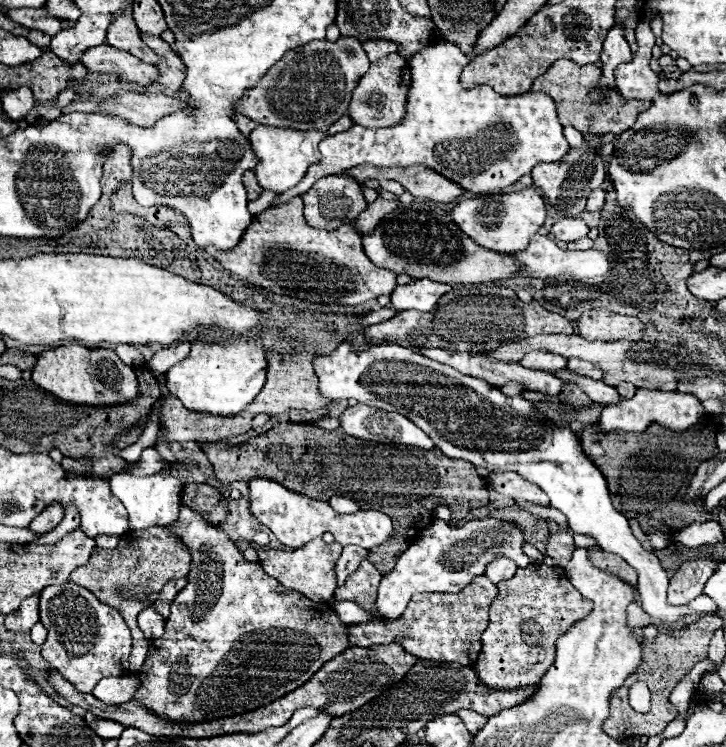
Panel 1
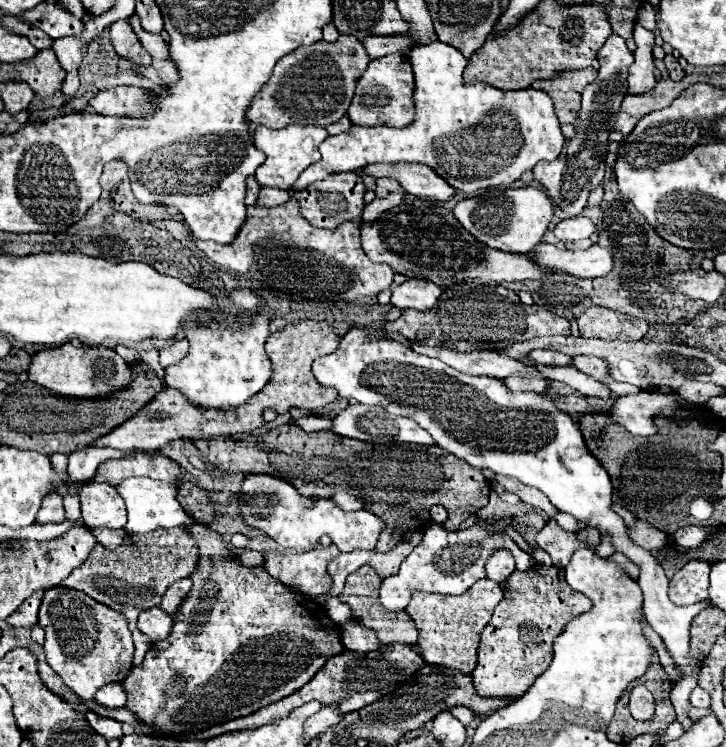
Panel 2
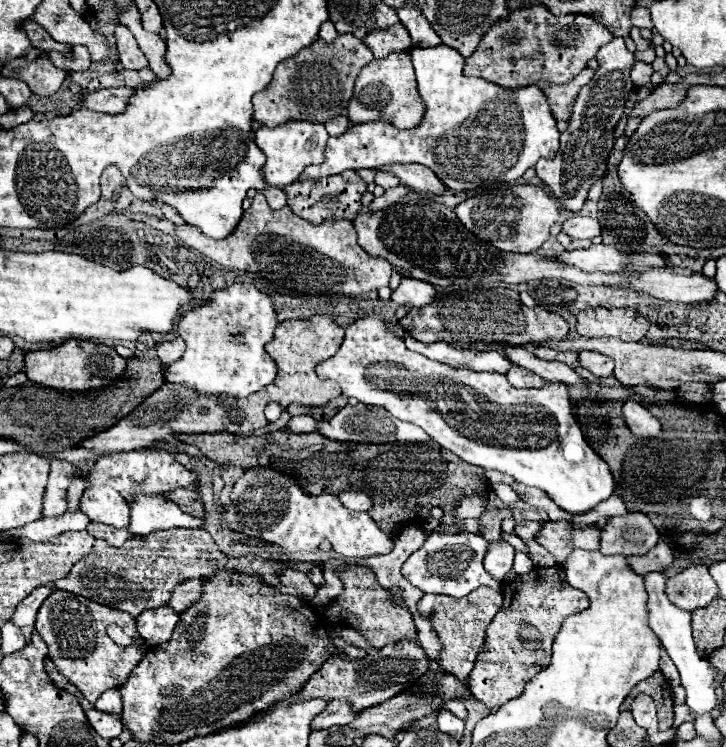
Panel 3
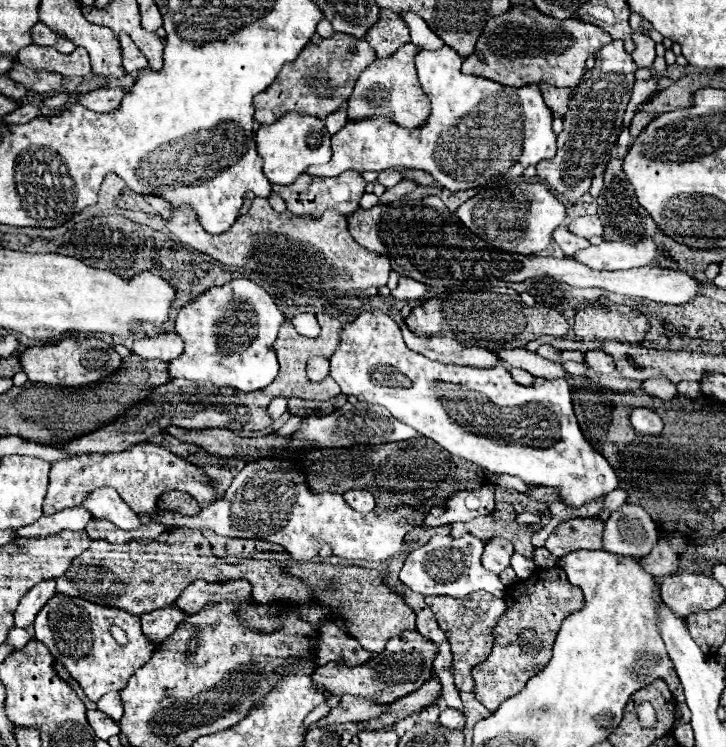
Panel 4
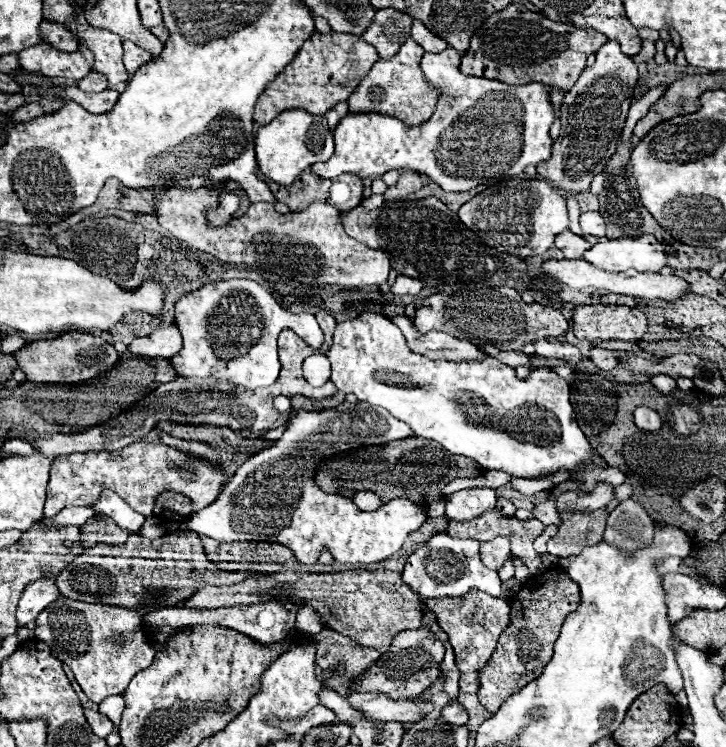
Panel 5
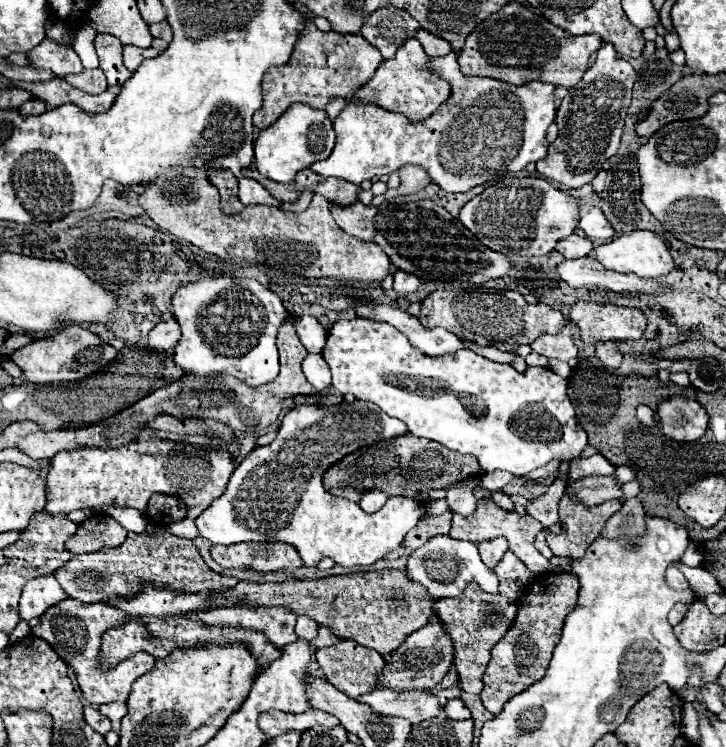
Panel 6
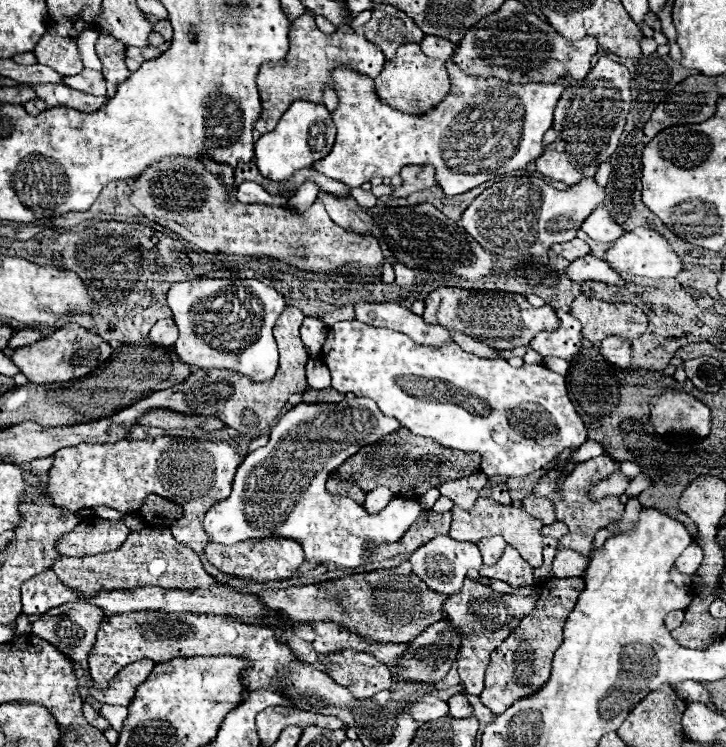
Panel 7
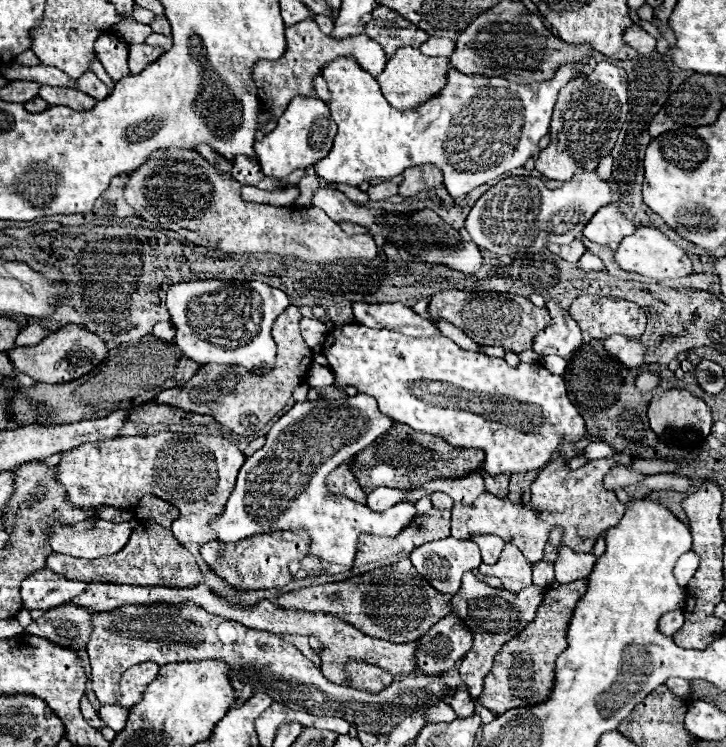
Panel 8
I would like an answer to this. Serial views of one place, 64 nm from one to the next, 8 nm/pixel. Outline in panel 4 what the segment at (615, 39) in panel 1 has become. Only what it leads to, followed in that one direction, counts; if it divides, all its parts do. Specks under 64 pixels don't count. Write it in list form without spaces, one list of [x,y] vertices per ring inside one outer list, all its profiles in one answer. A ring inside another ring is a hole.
[[[612,40],[596,52],[596,66],[588,70],[580,84],[574,88],[568,112],[564,116],[564,130],[558,134],[558,152],[552,160],[542,160],[536,170],[546,184],[560,194],[566,202],[578,204],[588,192],[594,176],[602,176],[610,160],[610,150],[618,140],[622,128],[622,116],[634,86],[636,64],[624,50],[622,40]]]

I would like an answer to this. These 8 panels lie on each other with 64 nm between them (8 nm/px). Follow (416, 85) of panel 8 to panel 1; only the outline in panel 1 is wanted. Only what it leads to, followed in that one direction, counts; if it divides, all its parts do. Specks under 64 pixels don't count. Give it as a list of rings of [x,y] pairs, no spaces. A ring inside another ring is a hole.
[[[398,54],[388,56],[386,60],[372,64],[370,70],[360,78],[352,94],[348,116],[352,118],[354,124],[368,126],[368,128],[398,124],[398,120],[402,120],[404,116],[404,100],[406,100],[408,88],[410,88],[410,66]]]

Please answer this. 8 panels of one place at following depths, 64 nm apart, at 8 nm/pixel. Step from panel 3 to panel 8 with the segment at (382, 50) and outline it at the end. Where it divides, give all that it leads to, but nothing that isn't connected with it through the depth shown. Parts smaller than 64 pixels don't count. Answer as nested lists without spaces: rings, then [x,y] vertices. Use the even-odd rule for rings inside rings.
[[[376,6],[372,10],[372,20],[364,26],[364,34],[376,40],[384,48],[388,58],[392,58],[394,52],[402,46],[420,48],[420,44],[428,40],[426,32],[386,6]]]

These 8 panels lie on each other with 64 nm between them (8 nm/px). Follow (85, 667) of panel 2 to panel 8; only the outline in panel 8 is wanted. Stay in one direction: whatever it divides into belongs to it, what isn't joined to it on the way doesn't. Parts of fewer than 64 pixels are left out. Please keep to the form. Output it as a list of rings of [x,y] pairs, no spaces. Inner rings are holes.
[[[58,606],[46,612],[42,618],[34,620],[30,626],[26,626],[24,632],[46,638],[62,648],[70,648],[80,654],[86,650],[86,644],[90,640],[94,614],[96,612],[84,606]],[[142,662],[142,664],[128,668],[120,678],[120,700],[118,700],[118,704],[124,708],[132,708],[140,700],[142,692],[146,690],[144,686],[150,684],[150,680],[154,680],[158,668],[160,666],[154,662]]]

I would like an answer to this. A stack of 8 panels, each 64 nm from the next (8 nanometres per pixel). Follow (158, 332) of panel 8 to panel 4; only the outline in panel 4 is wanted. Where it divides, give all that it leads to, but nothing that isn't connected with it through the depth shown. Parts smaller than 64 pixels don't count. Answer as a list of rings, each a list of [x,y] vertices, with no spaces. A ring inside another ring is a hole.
[[[164,332],[156,338],[142,338],[142,340],[134,341],[131,352],[144,359],[170,362],[184,352],[184,342],[176,332]]]

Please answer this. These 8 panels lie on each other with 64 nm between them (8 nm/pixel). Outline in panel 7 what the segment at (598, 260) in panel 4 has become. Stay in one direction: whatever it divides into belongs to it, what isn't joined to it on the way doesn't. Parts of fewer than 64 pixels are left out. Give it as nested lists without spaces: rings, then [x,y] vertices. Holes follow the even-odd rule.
[[[636,228],[632,232],[626,232],[620,236],[606,252],[604,252],[606,264],[610,264],[620,274],[632,274],[642,278],[674,278],[678,272],[682,272],[682,260],[672,250],[672,246],[666,242],[666,238],[650,228]]]

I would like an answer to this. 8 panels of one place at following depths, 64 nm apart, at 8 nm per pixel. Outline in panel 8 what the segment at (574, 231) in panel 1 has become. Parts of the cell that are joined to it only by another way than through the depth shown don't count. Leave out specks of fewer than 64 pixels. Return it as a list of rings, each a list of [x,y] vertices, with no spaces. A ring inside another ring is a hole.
[[[610,204],[600,208],[584,226],[582,232],[588,240],[596,244],[616,246],[624,237],[632,235],[635,230],[634,223],[618,210],[618,206]]]

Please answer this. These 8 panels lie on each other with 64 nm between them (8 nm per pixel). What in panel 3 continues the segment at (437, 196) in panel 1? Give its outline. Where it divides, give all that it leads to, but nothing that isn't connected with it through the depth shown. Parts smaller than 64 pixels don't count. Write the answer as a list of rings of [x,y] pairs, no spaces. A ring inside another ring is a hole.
[[[392,164],[392,166],[382,166],[374,168],[374,172],[390,172],[400,178],[404,186],[408,186],[412,192],[426,192],[434,196],[442,196],[448,188],[430,172],[430,168],[422,164]]]

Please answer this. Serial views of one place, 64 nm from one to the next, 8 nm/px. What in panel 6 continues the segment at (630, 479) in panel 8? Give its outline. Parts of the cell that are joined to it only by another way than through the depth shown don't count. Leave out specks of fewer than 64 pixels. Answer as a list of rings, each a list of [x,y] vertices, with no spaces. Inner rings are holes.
[[[590,476],[590,478],[582,478],[578,482],[572,482],[566,486],[566,492],[578,500],[578,504],[584,504],[588,508],[592,506],[600,506],[606,500],[614,500],[620,498],[622,484],[618,484],[614,480],[614,476]]]

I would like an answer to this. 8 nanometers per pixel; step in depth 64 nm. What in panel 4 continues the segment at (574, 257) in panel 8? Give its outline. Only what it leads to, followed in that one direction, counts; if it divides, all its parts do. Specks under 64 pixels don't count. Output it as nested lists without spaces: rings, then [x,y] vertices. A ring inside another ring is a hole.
[[[562,226],[562,228],[558,228],[558,230],[554,232],[554,240],[556,240],[558,246],[564,250],[566,256],[570,256],[570,254],[574,254],[574,252],[578,252],[578,250],[590,246],[590,242],[588,242],[586,238],[574,236],[572,232],[566,230],[566,226]]]

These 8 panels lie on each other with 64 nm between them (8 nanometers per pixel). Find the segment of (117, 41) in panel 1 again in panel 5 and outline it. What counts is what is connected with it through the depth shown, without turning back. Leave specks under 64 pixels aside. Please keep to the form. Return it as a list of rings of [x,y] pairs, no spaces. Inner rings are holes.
[[[124,40],[124,66],[126,66],[126,70],[128,70],[130,74],[134,74],[140,66],[144,66],[144,64],[150,62],[150,60],[152,60],[150,52],[138,48],[138,46],[136,46],[134,42],[130,42],[130,40]]]

